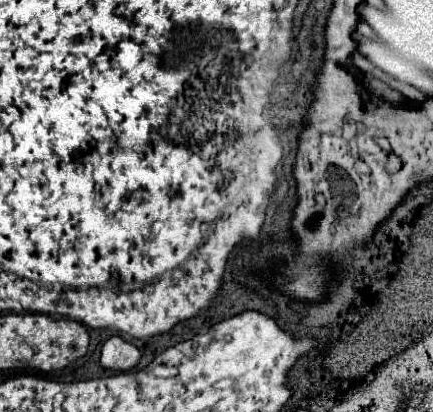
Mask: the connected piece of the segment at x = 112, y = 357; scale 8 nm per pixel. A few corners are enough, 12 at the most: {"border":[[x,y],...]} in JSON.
{"border":[[120,336],[106,340],[100,364],[124,372],[136,366],[140,350]]}

